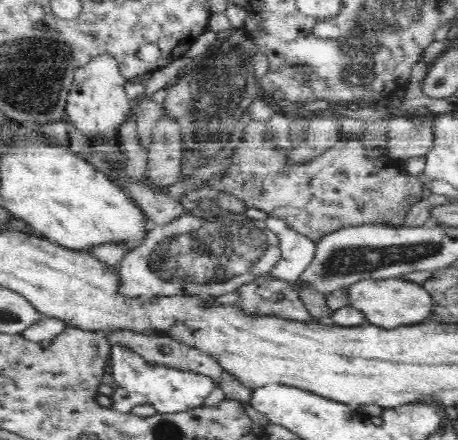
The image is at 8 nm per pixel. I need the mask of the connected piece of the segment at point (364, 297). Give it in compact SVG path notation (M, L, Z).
M402 278L360 280L345 288L345 299L348 306L364 314L364 320L367 324L380 326L384 329L426 322L432 314L433 306L435 306L431 294L422 287L422 284Z

